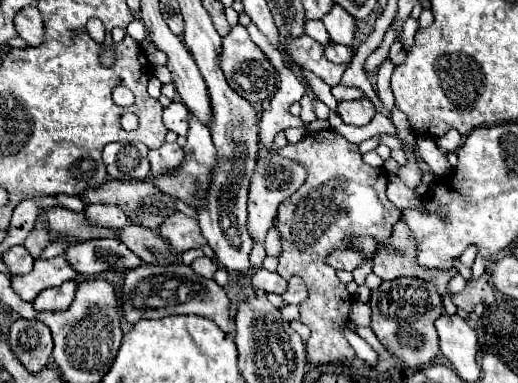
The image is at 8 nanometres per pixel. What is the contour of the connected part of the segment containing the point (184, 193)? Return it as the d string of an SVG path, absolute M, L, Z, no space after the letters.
M193 114L189 116L189 134L187 134L187 144L183 146L185 150L185 158L181 162L181 166L173 172L167 172L167 174L159 174L159 176L151 176L147 178L155 188L159 188L163 194L169 194L173 198L179 198L183 202L187 202L189 206L193 206L195 210L199 210L199 204L197 204L197 198L201 198L209 184L211 184L211 174L213 174L213 168L217 164L217 152L215 152L215 146L211 142L211 132L205 124L201 124Z

